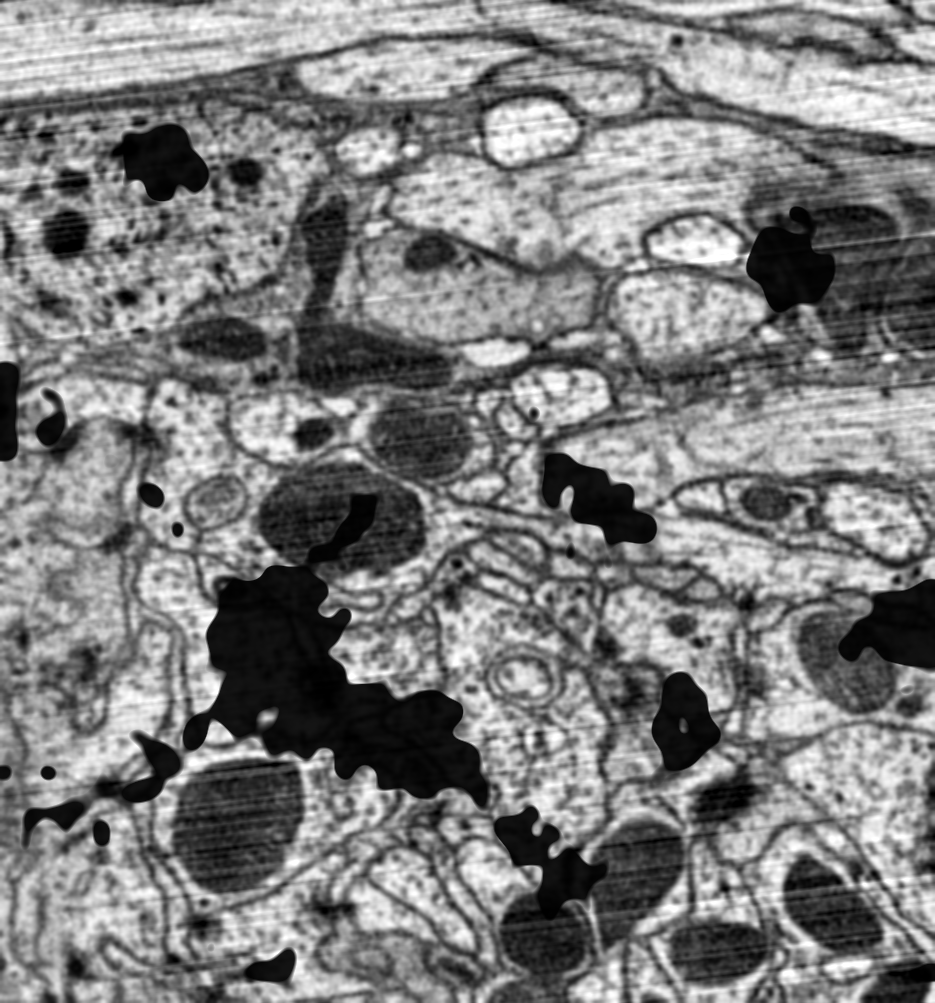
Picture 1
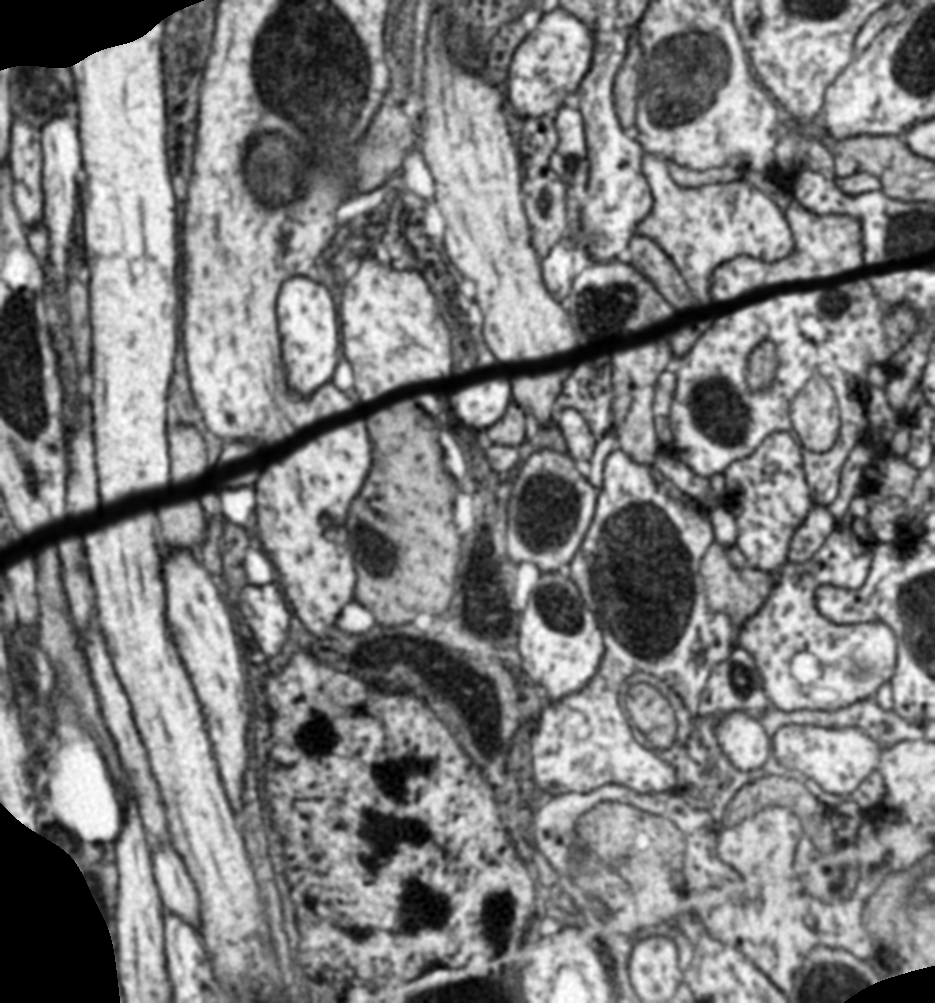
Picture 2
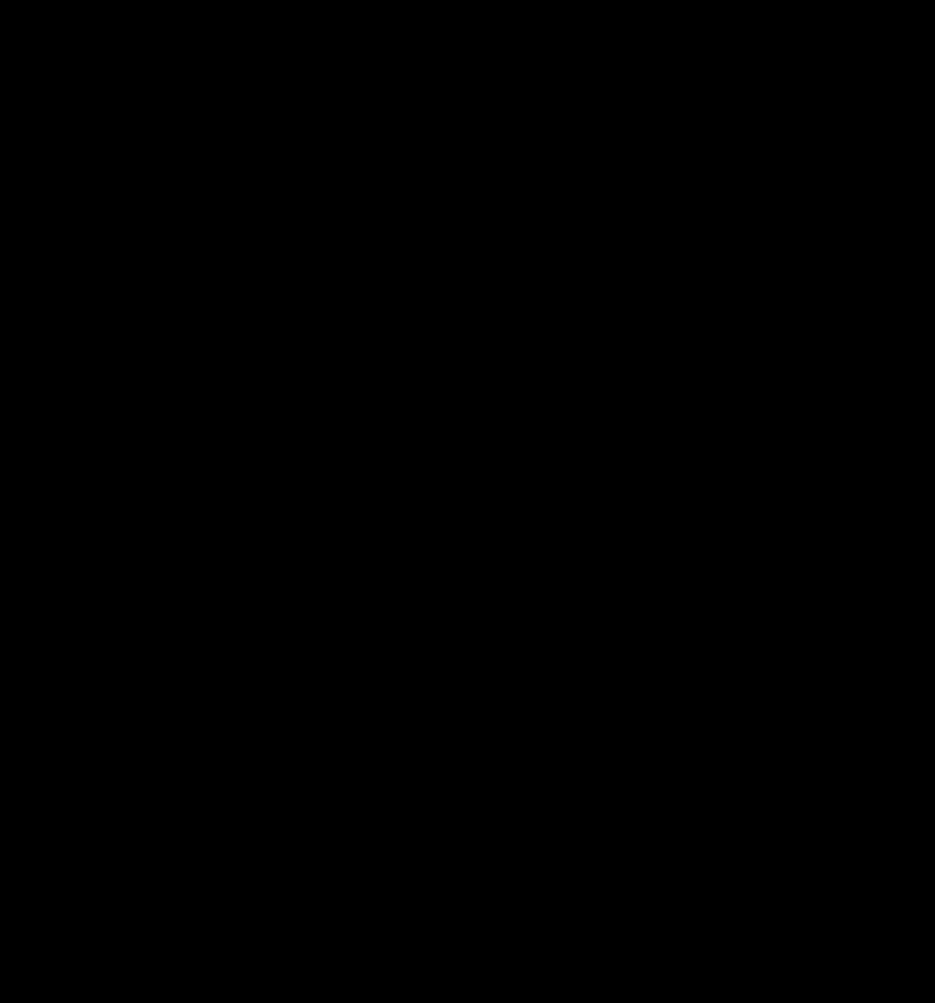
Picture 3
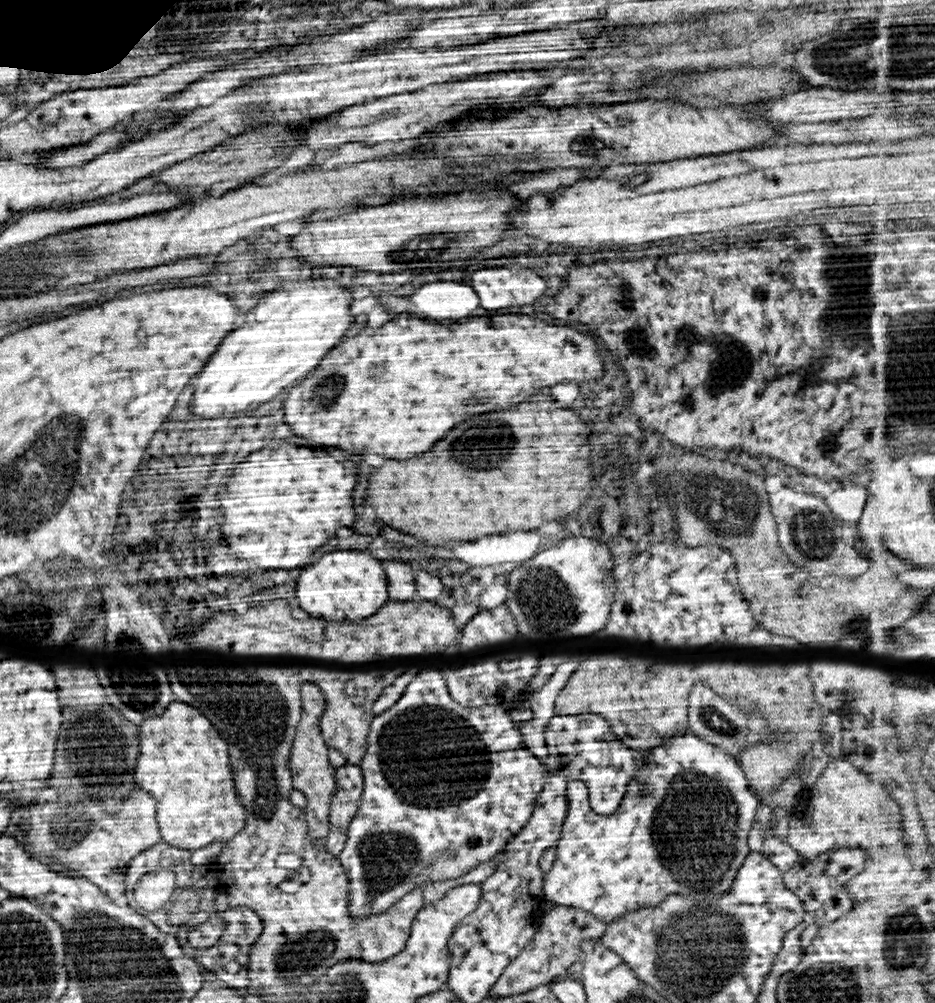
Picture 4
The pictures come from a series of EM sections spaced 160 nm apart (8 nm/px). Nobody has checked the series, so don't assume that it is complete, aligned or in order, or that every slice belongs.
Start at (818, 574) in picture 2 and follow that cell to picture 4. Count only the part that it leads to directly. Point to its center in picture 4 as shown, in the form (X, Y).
(684, 824)

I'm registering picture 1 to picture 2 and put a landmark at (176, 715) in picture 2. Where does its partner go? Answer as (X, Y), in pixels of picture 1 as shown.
(298, 38)

